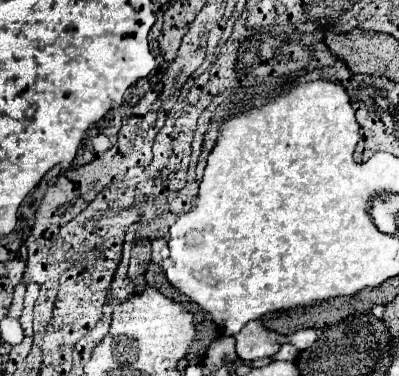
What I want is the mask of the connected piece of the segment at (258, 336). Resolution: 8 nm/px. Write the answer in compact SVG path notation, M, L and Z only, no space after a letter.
M260 320L248 322L234 338L236 338L236 354L242 360L258 360L264 356L274 356L282 346Z

